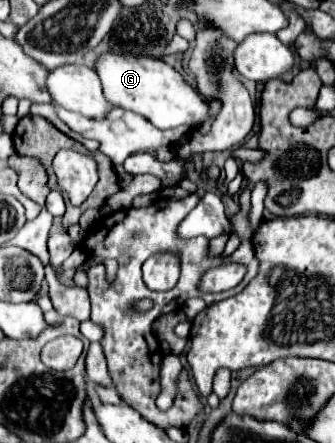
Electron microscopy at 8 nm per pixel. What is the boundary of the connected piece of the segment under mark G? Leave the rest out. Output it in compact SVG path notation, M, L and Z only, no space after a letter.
M107 53L99 57L95 71L101 77L103 93L107 99L111 99L111 103L147 117L159 129L175 129L187 125L189 129L199 131L207 121L213 121L209 103L171 65L161 59Z

